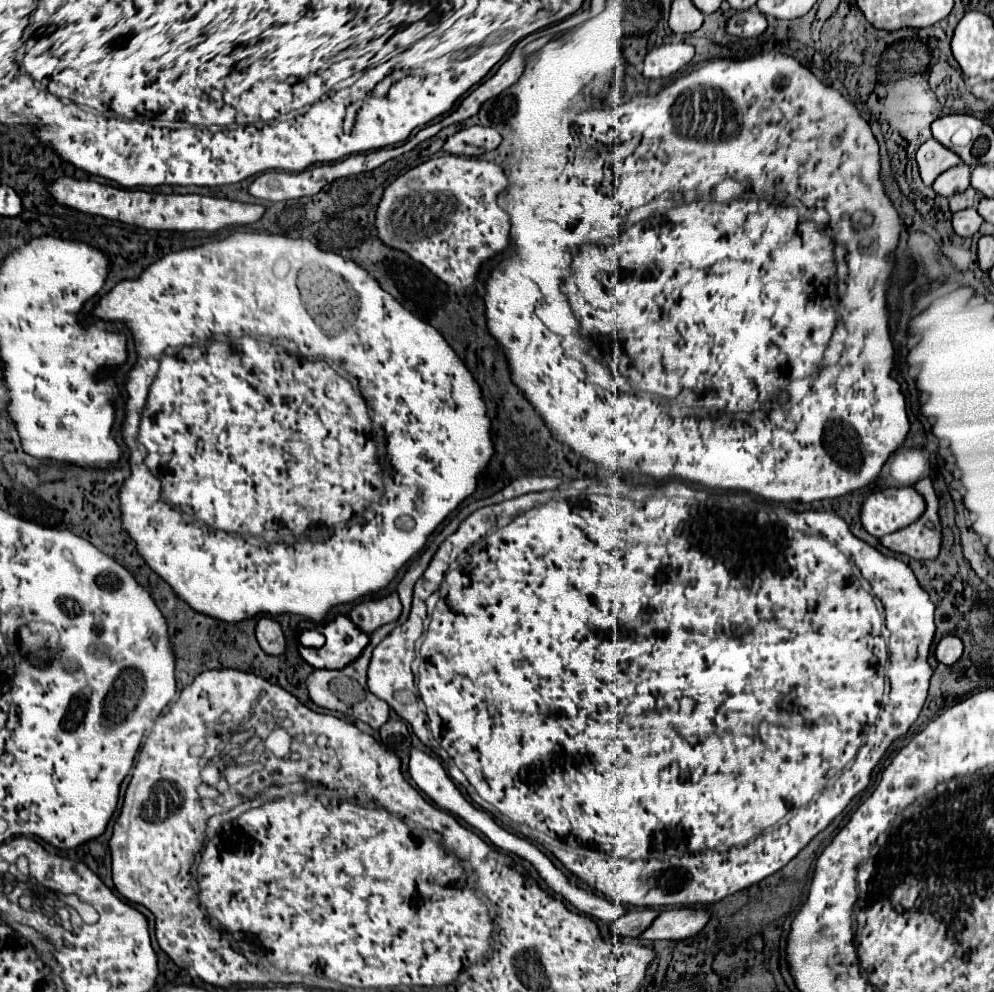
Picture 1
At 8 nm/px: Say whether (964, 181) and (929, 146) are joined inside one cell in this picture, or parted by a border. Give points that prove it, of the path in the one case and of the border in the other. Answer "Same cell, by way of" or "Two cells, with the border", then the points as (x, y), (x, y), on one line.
Two cells, with the border (931, 186), (942, 172), (963, 163)

